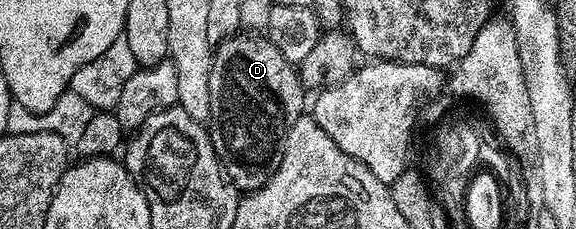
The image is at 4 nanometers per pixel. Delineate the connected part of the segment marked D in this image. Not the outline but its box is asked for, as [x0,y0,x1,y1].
[207,32,307,192]

